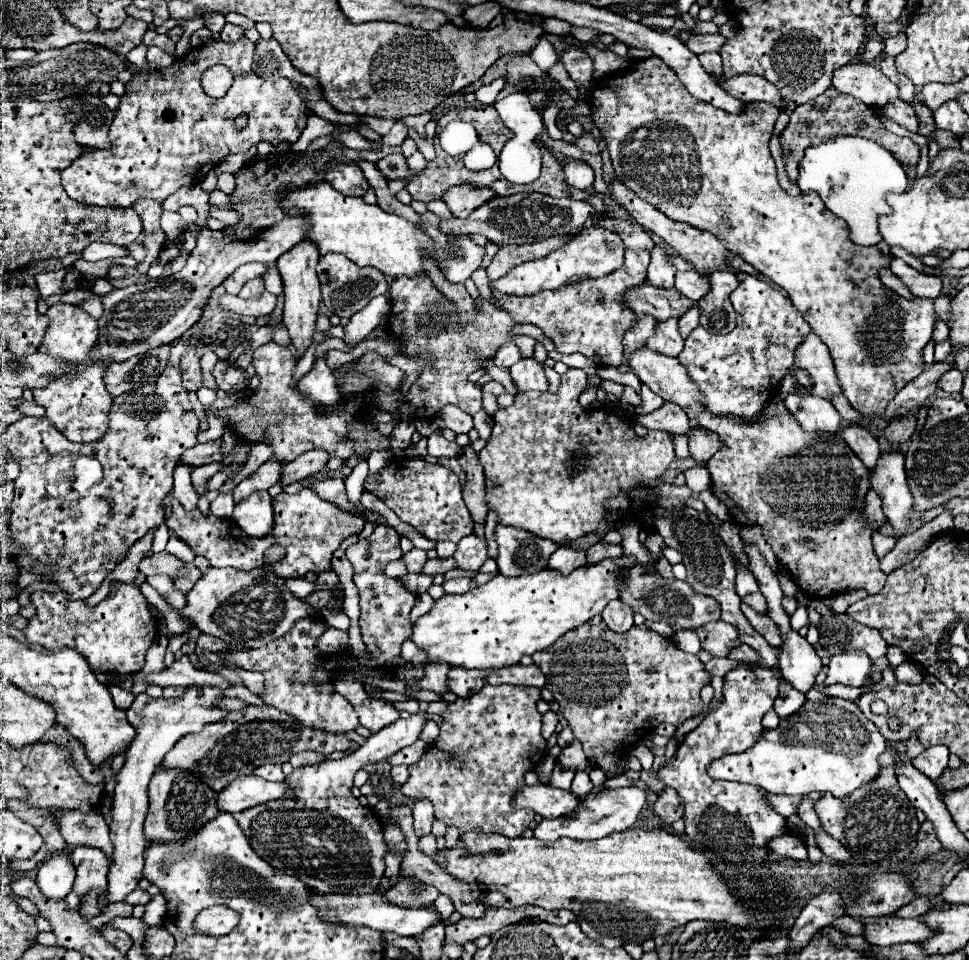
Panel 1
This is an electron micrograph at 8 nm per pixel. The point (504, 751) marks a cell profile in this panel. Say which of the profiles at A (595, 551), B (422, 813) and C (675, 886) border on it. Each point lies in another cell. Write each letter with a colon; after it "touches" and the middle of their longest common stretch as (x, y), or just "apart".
A: apart
B: touches (429, 802)
C: touches (491, 832)

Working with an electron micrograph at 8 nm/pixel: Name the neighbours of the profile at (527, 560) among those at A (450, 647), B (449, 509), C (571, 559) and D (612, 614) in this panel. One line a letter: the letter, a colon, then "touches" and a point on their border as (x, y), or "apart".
A: touches (521, 575)
B: apart
C: touches (550, 556)
D: apart

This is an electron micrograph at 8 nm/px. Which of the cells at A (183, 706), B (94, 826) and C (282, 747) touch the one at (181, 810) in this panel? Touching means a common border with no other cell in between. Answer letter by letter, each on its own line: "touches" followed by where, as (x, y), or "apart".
A: touches (147, 806)
B: apart
C: touches (181, 769)

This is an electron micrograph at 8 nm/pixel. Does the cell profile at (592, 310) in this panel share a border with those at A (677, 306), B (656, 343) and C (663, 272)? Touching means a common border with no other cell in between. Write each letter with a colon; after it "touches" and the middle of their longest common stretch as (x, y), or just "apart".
A: touches (624, 300)
B: apart
C: touches (648, 264)

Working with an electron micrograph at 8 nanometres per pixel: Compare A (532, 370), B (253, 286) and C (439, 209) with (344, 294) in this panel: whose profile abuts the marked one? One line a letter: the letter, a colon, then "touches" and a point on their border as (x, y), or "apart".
A: apart
B: apart
C: apart

